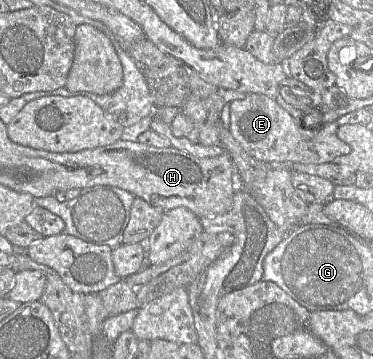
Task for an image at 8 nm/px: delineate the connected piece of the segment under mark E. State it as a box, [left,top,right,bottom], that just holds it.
[228,93,351,166]

